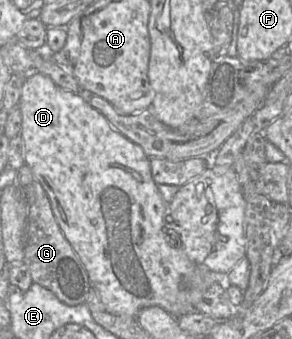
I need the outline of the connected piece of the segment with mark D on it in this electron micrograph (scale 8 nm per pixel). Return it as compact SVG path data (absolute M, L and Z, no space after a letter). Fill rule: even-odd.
M33 72L27 75L23 84L18 108L22 114L20 135L25 145L25 164L30 167L35 178L46 191L60 229L82 262L88 274L91 287L97 291L102 303L110 313L136 317L141 309L159 306L172 316L179 318L183 315L198 312L195 309L198 300L202 297L205 288L214 282L218 282L222 286L224 284L231 286L226 282L227 274L212 272L206 266L191 261L184 250L177 245L175 235L169 229L166 229L168 203L163 199L158 190L158 185L152 178L150 158L144 153L141 146L115 130L106 117L89 104L87 96L84 93L62 89L48 76L39 72Z

